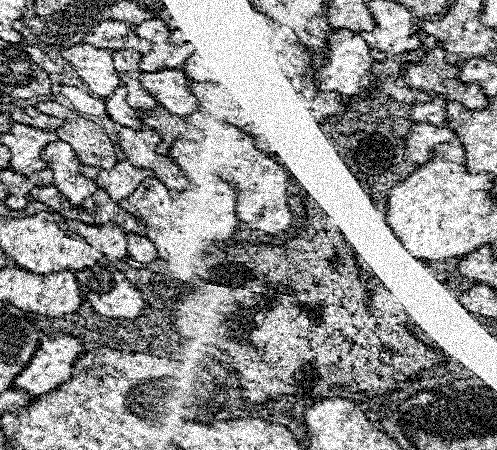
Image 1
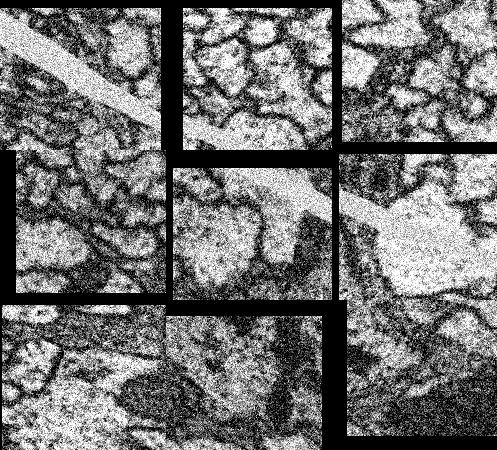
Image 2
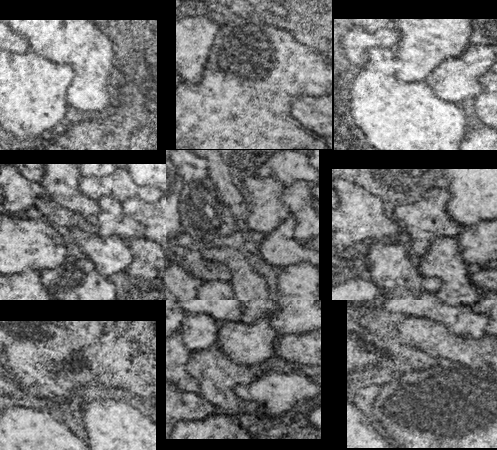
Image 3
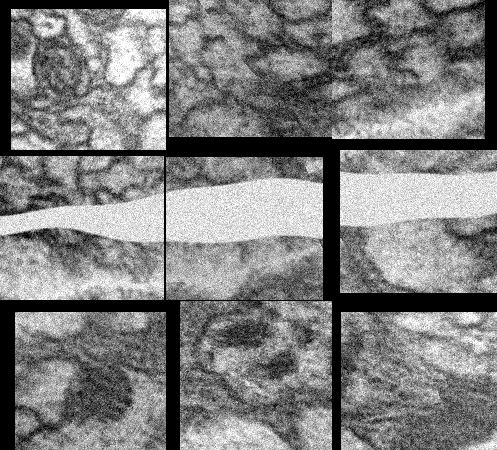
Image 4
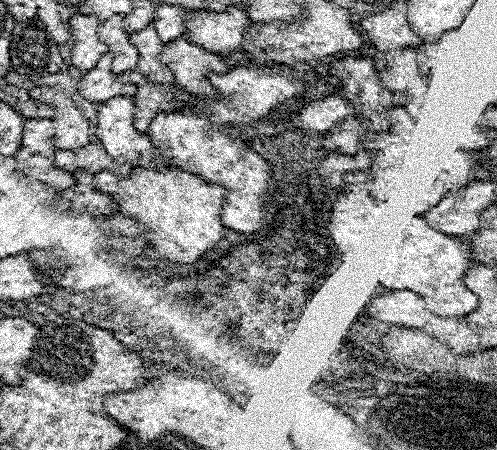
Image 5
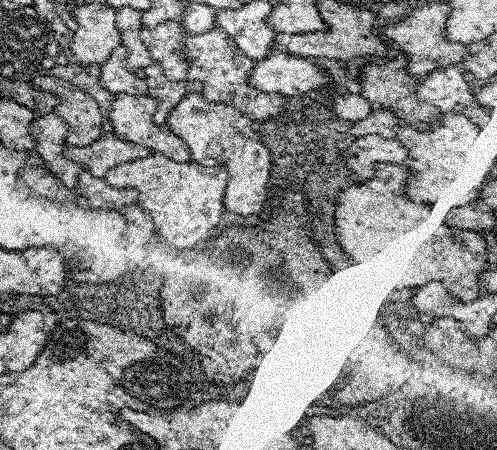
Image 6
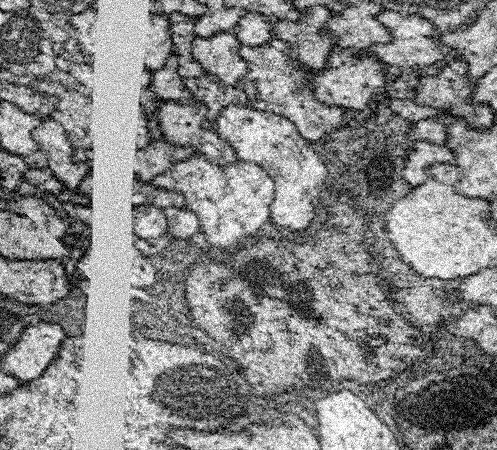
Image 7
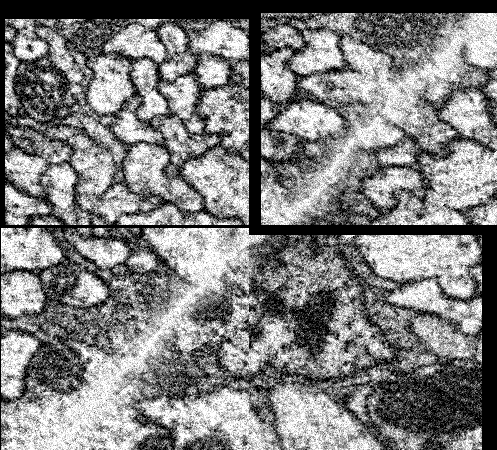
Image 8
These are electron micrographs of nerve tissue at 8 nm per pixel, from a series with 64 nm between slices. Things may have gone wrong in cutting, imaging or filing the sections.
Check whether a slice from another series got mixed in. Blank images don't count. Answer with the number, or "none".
none

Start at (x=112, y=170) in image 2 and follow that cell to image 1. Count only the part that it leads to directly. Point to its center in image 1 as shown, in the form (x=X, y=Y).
(x=118, y=184)

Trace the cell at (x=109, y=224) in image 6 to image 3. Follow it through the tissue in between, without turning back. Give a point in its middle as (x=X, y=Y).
(x=111, y=256)

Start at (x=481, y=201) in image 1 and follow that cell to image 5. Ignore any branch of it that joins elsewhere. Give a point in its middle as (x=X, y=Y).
(x=398, y=253)

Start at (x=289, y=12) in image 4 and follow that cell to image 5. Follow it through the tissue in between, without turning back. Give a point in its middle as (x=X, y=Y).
(x=263, y=4)

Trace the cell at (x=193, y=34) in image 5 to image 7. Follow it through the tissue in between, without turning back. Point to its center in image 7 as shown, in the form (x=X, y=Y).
(x=304, y=37)

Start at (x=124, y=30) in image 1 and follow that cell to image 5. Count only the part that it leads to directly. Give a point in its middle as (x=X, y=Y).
(x=105, y=1)

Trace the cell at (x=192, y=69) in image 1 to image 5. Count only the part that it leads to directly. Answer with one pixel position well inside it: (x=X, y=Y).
(x=168, y=24)

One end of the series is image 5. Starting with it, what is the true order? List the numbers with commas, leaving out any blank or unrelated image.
5, 3, 4, 8, 6, 2, 7, 1

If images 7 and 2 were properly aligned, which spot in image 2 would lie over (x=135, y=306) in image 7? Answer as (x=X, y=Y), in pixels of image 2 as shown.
(x=98, y=322)

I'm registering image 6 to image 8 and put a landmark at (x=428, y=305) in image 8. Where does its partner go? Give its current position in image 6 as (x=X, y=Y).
(x=428, y=311)

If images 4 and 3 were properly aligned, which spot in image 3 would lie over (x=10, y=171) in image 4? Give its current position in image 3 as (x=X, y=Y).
(x=14, y=170)

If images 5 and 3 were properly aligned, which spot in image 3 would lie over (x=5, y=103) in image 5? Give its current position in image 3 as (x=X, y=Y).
(x=177, y=266)

